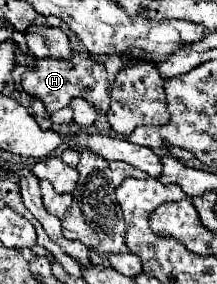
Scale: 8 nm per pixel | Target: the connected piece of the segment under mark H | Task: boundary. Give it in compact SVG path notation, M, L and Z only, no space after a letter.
M73 52L69 58L37 58L33 68L27 68L21 76L21 86L29 96L39 96L47 108L47 112L61 110L69 106L73 98L87 100L97 110L95 128L101 134L107 134L111 130L107 122L109 112L109 78L103 62L93 60L93 54L89 52Z

